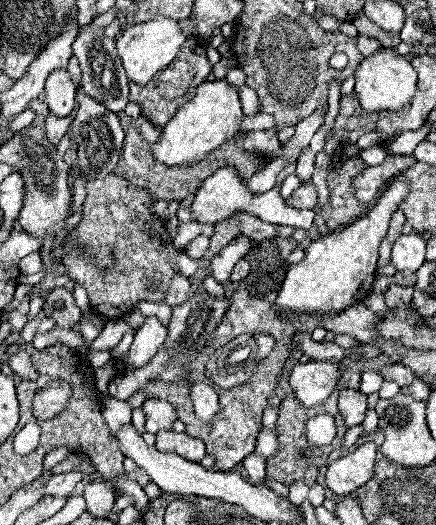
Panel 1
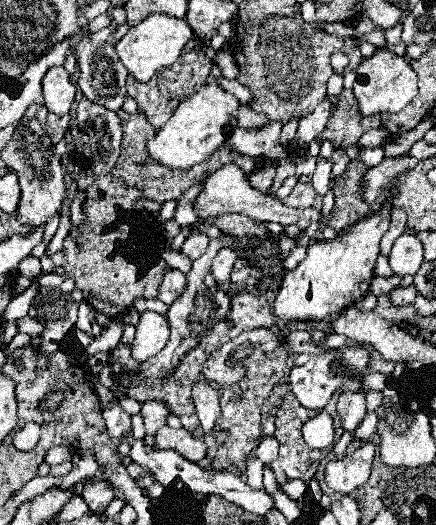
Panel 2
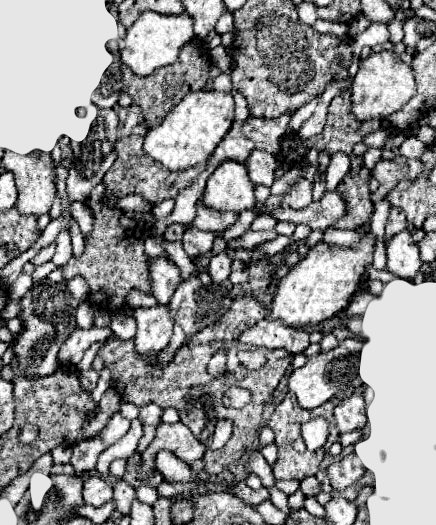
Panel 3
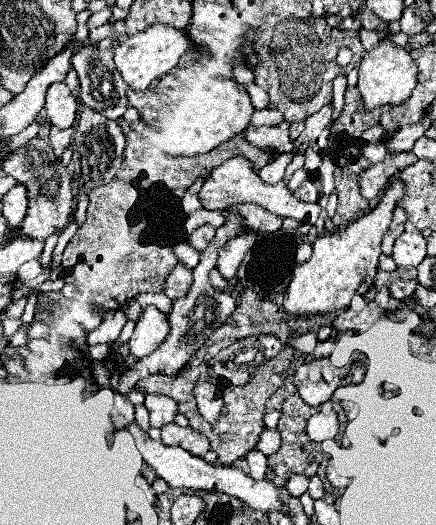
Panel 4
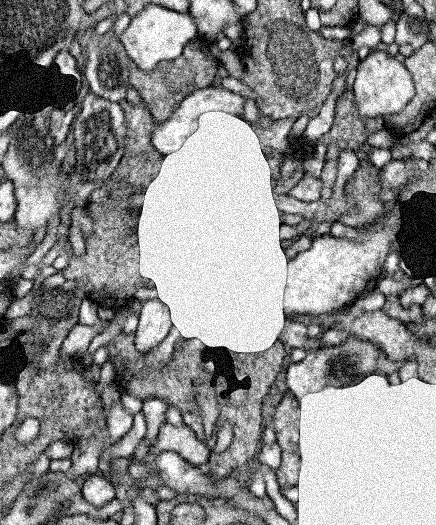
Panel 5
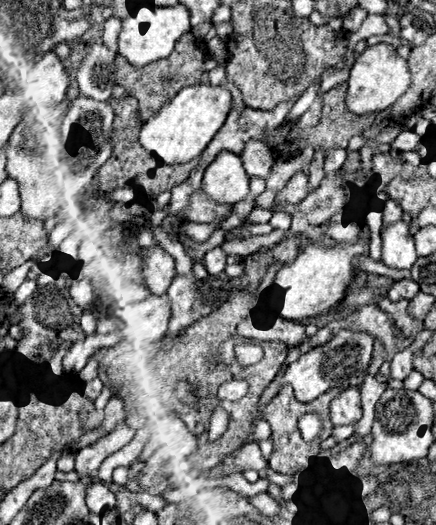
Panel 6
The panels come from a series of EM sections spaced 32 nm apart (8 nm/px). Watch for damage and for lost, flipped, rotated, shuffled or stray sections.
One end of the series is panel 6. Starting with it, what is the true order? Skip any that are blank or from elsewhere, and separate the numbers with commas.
6, 3, 5, 2, 4, 1

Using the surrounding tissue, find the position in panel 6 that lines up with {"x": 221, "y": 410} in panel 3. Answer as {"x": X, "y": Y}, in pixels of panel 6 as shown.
{"x": 217, "y": 403}

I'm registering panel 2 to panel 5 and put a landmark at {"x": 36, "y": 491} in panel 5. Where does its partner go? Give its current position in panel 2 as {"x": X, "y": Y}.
{"x": 37, "y": 496}

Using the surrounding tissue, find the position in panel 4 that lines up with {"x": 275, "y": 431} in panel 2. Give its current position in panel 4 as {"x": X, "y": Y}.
{"x": 277, "y": 428}

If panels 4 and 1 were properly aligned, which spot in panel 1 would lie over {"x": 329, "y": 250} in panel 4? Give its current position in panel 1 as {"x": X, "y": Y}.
{"x": 323, "y": 254}

